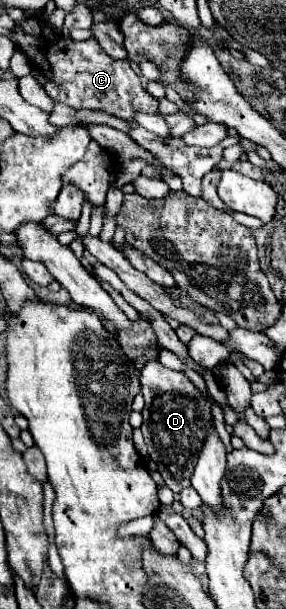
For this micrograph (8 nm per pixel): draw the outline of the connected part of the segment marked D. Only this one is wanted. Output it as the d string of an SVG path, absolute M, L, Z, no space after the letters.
M148 360L140 370L140 386L144 396L144 424L142 434L148 444L148 456L158 464L158 472L164 478L164 484L172 492L180 492L182 488L190 486L192 466L198 458L198 452L210 434L208 422L212 420L210 406L212 402L202 398L202 394L194 388L194 384L182 374L162 366L158 360Z

